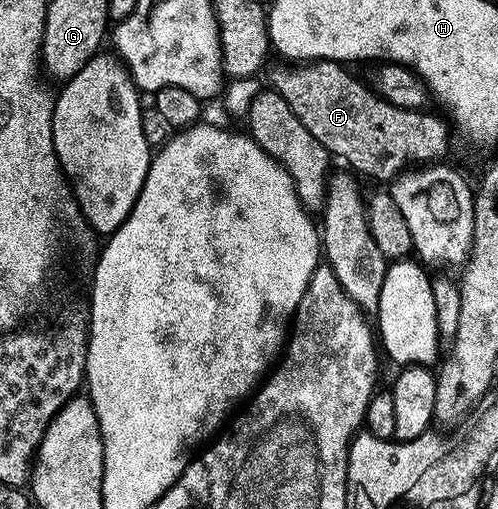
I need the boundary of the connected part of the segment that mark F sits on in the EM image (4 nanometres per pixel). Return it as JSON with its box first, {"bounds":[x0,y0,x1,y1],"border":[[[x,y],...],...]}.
{"bounds":[269,60,447,184],"border":[[[315,60],[278,65],[282,66],[269,67],[269,85],[288,102],[300,123],[327,152],[337,161],[347,162],[355,175],[386,184],[411,164],[434,164],[445,159],[447,123],[441,117],[388,104],[367,85],[357,82],[341,62]]]}

